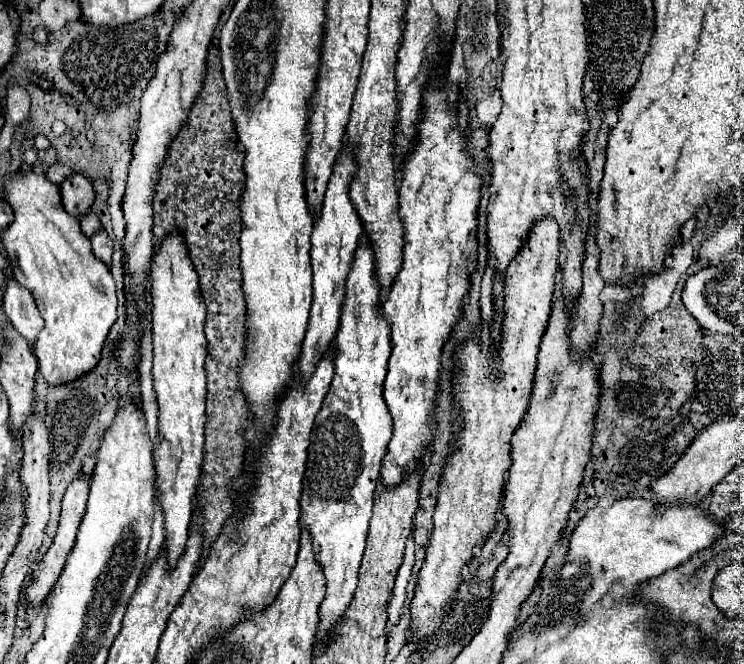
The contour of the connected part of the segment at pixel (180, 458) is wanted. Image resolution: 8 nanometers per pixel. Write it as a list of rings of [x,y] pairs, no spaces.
[[[171,236],[163,248],[159,248],[159,256],[153,256],[151,264],[151,296],[153,296],[153,388],[159,402],[159,438],[155,446],[155,472],[157,472],[157,490],[159,504],[163,508],[165,518],[165,542],[163,548],[167,552],[169,568],[175,568],[179,556],[185,552],[185,542],[189,538],[189,524],[193,516],[193,500],[201,480],[201,464],[203,464],[203,446],[205,446],[205,402],[207,402],[207,384],[203,362],[207,356],[207,340],[203,334],[205,324],[205,308],[199,296],[199,278],[195,276],[195,268],[191,258],[187,256],[187,248],[183,248],[183,240],[179,236]]]

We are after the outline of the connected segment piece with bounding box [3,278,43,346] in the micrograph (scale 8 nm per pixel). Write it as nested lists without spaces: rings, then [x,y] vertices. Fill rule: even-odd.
[[[15,278],[7,280],[5,294],[3,294],[3,310],[15,330],[29,340],[33,346],[37,340],[39,330],[43,328],[43,318],[33,302],[33,296],[27,288],[23,288]]]

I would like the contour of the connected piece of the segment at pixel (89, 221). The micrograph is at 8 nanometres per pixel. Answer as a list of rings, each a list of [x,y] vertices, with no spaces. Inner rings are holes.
[[[89,212],[87,216],[81,216],[81,230],[83,230],[83,234],[85,234],[87,238],[91,238],[95,232],[101,230],[99,218],[97,218],[93,212]]]

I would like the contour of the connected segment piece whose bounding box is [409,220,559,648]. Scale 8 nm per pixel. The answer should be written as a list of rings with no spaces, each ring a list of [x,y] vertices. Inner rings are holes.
[[[541,220],[535,224],[535,228],[531,228],[531,240],[527,240],[523,252],[515,256],[505,272],[506,317],[501,342],[496,345],[491,343],[487,352],[481,354],[479,327],[465,346],[457,350],[461,370],[455,378],[455,396],[463,412],[463,432],[457,440],[457,450],[443,472],[439,500],[433,514],[435,528],[427,546],[425,564],[417,576],[415,598],[409,606],[409,642],[417,648],[437,642],[445,612],[457,600],[457,590],[463,582],[461,570],[471,560],[473,548],[483,544],[495,530],[495,512],[503,496],[505,474],[511,466],[509,442],[523,422],[529,406],[537,370],[537,354],[552,311],[555,274],[559,270],[557,258],[559,226],[555,220]],[[493,372],[499,372],[499,376],[493,376]]]

